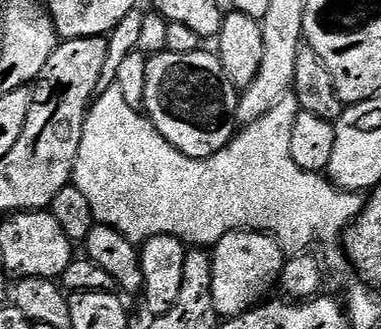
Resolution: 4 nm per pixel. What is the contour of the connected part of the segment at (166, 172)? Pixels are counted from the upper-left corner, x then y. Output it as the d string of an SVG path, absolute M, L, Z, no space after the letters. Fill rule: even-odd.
M107 87L89 108L71 183L83 189L87 201L91 201L96 222L118 227L138 245L152 235L173 235L194 248L209 249L232 231L264 231L280 243L286 256L303 255L313 242L342 236L345 228L361 215L365 199L360 192L334 187L324 174L304 171L295 165L295 157L291 157L291 129L295 129L298 110L296 98L283 98L263 117L238 130L222 151L209 159L192 159L167 142L141 111L131 109L117 87Z

